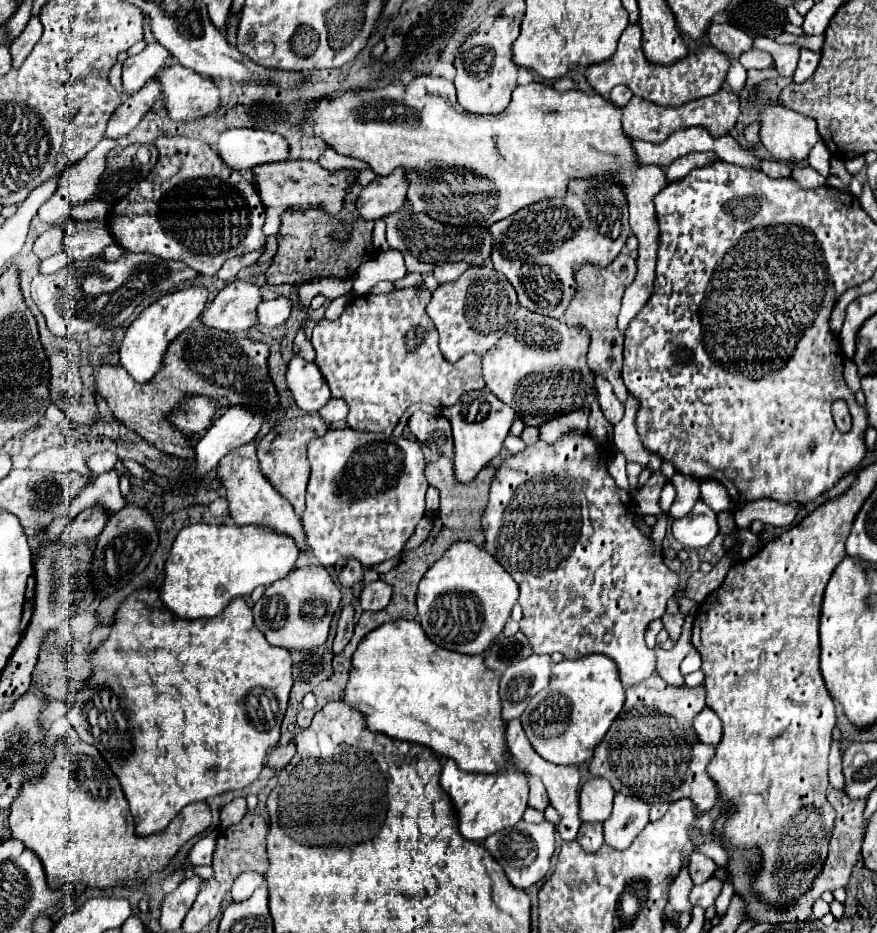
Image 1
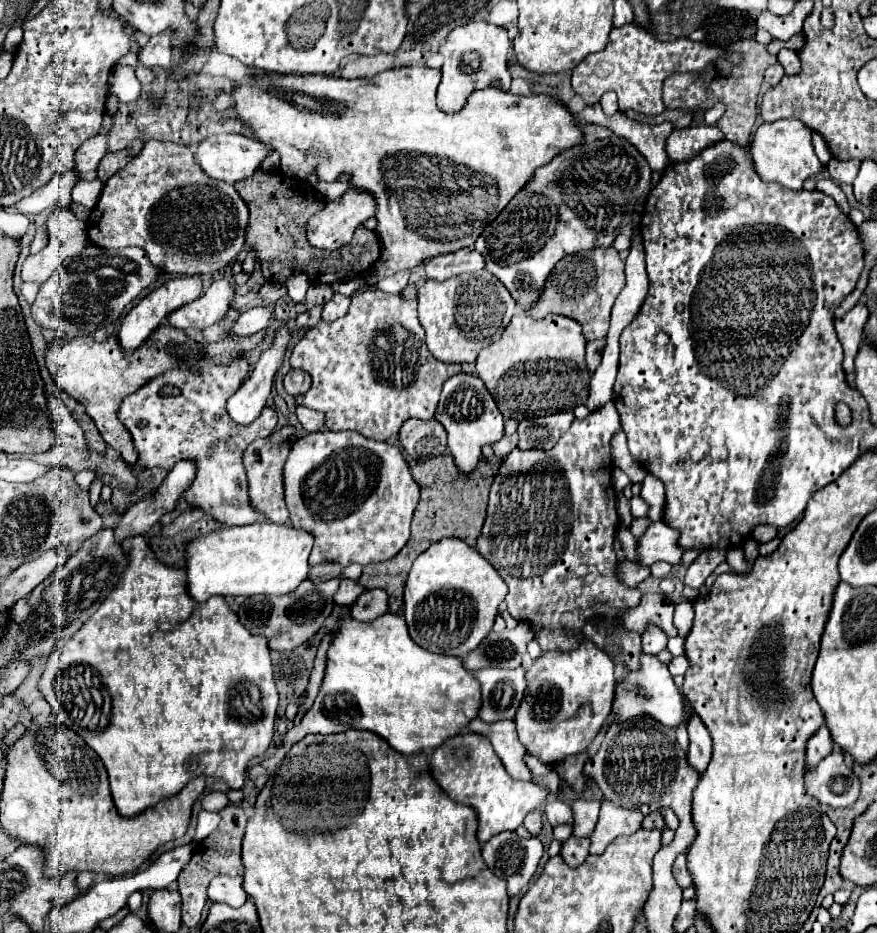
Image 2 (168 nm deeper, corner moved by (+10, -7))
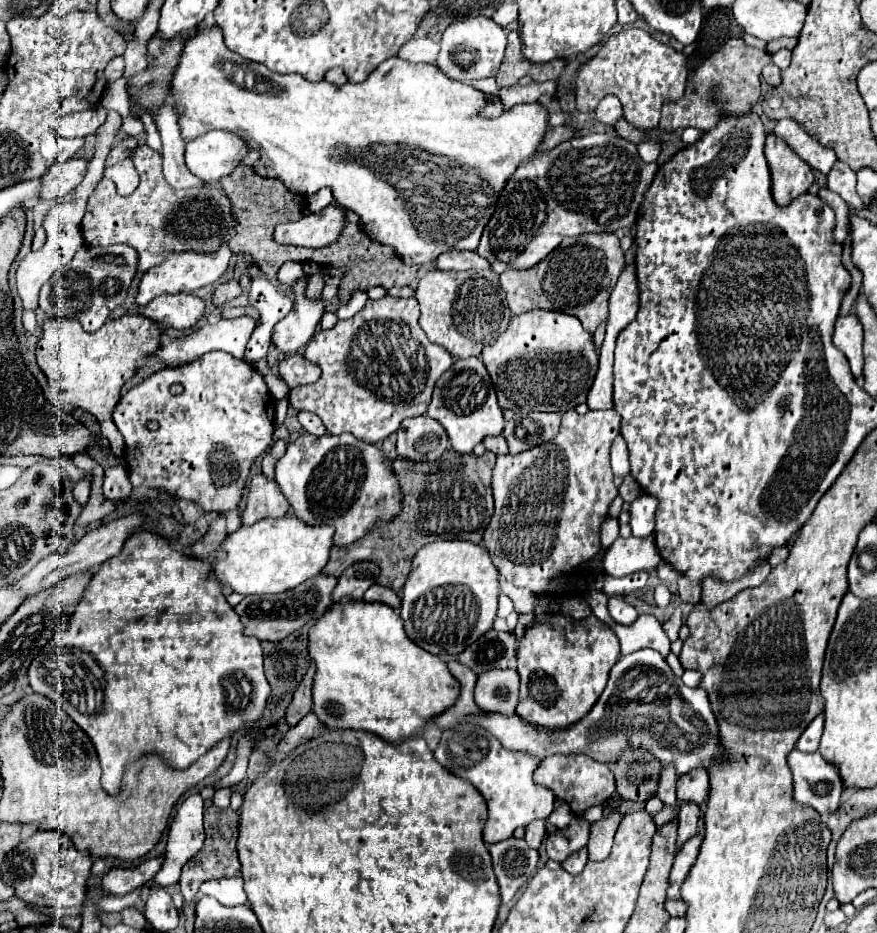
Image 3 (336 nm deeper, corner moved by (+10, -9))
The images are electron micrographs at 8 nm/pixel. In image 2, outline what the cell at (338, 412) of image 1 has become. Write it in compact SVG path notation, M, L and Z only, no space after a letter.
M297 406L297 418L299 418L301 426L307 432L315 432L315 430L321 430L325 426L323 414L321 412L315 412L315 410L309 410L305 406Z

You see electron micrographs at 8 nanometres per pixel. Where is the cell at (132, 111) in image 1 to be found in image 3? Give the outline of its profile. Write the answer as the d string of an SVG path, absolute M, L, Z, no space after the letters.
M71 158L63 164L51 166L47 174L43 174L43 180L39 184L39 200L53 200L67 196L81 180L87 170L87 162L81 158Z

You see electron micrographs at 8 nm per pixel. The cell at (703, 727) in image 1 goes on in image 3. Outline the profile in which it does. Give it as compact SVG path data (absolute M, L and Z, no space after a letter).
M691 770L677 780L677 800L699 804L701 808L707 804L709 790L709 774L705 770Z

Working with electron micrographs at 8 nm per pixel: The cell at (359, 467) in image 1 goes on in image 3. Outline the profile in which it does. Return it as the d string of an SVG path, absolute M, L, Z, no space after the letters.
M301 434L295 442L287 446L287 452L283 458L277 460L275 464L275 482L279 484L281 492L285 494L287 502L291 504L291 510L297 518L311 526L319 524L329 524L335 528L335 544L337 546L347 546L351 542L357 542L363 538L371 526L377 520L391 520L399 514L401 506L401 490L399 482L393 476L393 470L389 466L389 460L383 456L381 448L375 444L367 444L363 440L353 438L353 434L325 434L325 436L311 436L311 434Z

